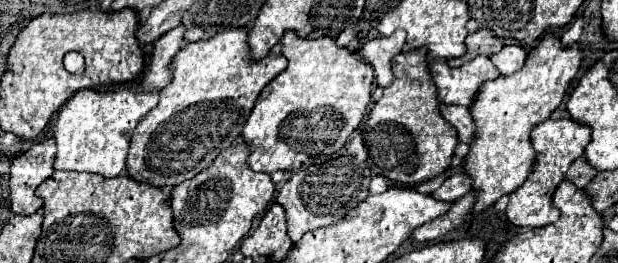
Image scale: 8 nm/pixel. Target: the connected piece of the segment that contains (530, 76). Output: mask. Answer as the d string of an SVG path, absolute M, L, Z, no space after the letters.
M547 34L527 56L521 70L511 76L499 76L481 86L481 94L475 96L471 114L477 124L477 140L471 144L471 152L465 160L465 170L473 176L473 190L477 190L475 212L497 202L503 194L517 190L533 172L535 148L531 144L531 128L551 118L561 104L565 90L579 72L583 62L583 50L575 42L563 46L557 34Z

